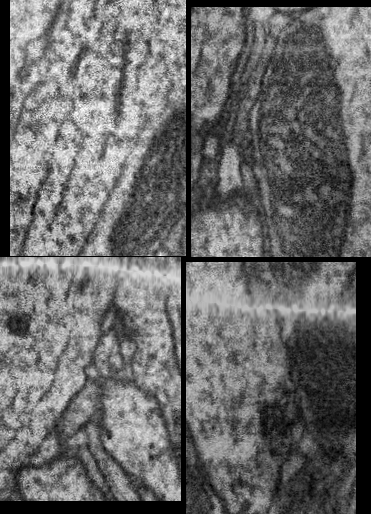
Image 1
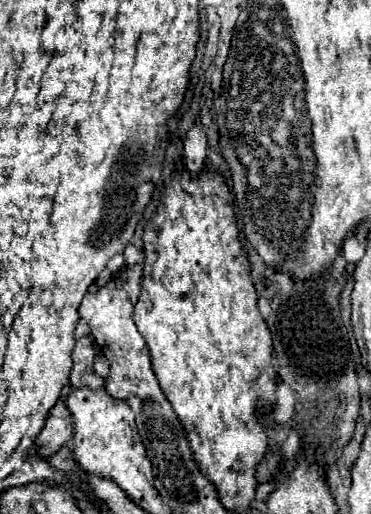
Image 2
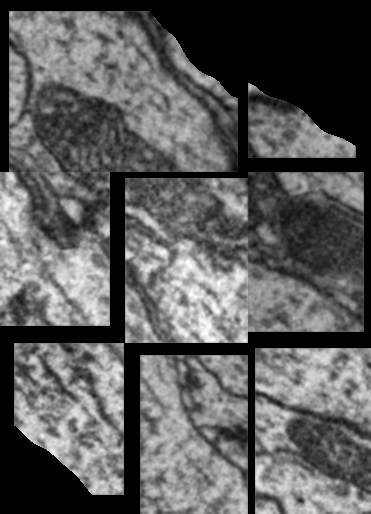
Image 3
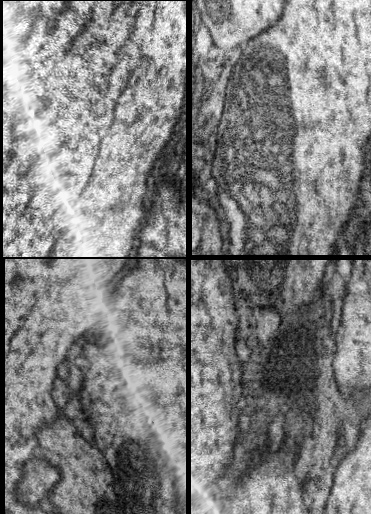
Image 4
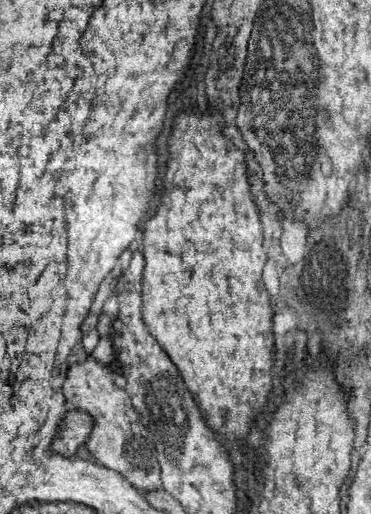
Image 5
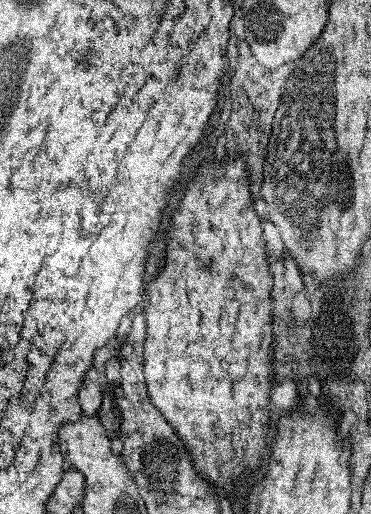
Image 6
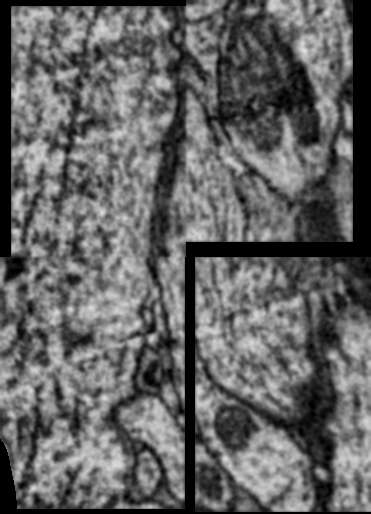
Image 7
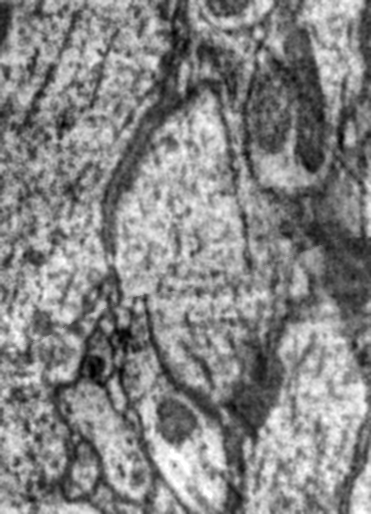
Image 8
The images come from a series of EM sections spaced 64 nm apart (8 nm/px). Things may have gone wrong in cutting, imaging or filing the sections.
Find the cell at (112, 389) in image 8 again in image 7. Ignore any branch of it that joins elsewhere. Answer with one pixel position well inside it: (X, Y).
(168, 392)

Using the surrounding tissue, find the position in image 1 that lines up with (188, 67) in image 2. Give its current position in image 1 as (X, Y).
(227, 78)

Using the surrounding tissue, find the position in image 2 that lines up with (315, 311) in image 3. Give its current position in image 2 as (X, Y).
(249, 360)

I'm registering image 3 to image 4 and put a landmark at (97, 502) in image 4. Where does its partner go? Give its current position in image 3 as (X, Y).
(319, 491)

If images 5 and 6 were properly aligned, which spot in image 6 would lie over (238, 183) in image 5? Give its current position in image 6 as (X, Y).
(249, 257)

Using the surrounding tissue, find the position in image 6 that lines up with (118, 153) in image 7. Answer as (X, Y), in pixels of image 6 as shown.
(129, 153)

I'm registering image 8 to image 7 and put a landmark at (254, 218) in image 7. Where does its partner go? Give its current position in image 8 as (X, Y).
(253, 245)

